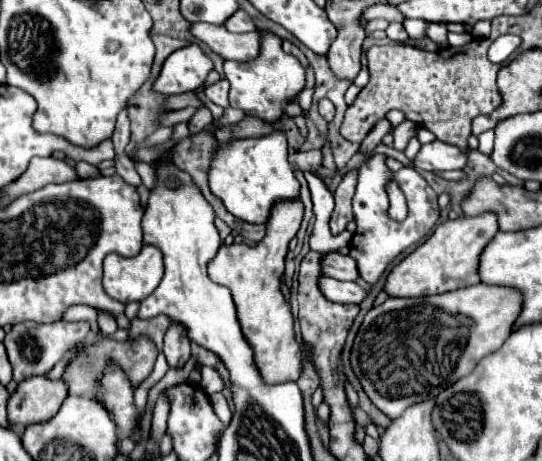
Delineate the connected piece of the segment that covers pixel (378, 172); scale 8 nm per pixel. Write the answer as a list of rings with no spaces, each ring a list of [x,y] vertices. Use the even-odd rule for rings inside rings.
[[[373,153],[369,155],[363,165],[359,167],[359,185],[353,197],[353,215],[357,223],[357,231],[349,243],[349,255],[357,261],[359,277],[363,277],[369,285],[373,285],[381,273],[387,269],[387,265],[407,247],[421,241],[429,235],[429,231],[435,227],[439,219],[439,205],[437,205],[437,193],[427,185],[427,181],[411,167],[403,167],[399,171],[391,171],[385,165],[385,155]],[[387,183],[397,183],[399,189],[407,197],[409,215],[405,221],[397,223],[387,215],[389,209],[389,197],[387,197]]]

